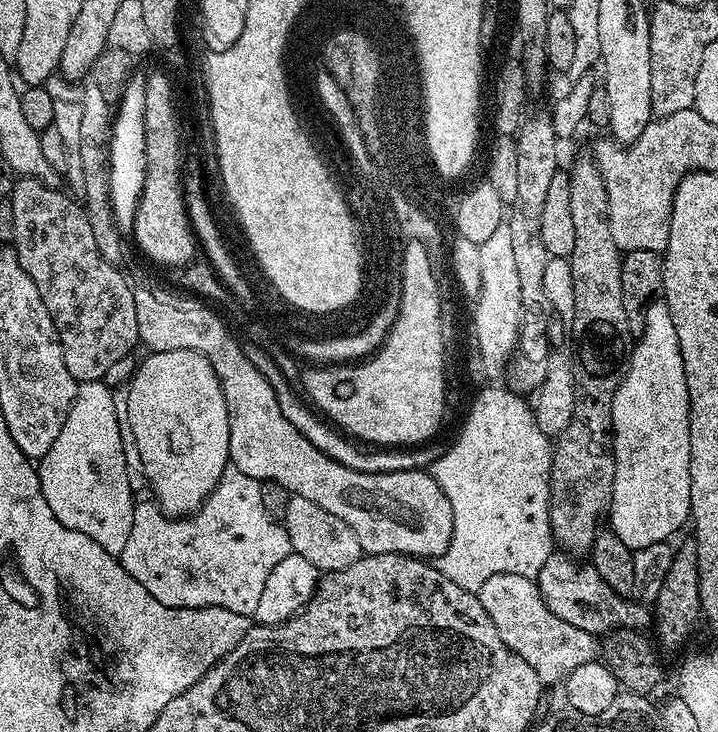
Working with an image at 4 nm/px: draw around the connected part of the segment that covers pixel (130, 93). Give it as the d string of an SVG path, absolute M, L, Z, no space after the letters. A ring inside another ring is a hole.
M135 69L127 82L123 97L116 106L111 138L111 206L115 222L122 236L135 231L137 207L140 204L142 186L146 178L146 82L149 75Z

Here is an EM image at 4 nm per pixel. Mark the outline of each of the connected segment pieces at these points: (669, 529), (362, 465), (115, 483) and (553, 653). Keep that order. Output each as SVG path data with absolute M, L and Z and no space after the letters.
M663 298L656 300L650 306L650 310L646 310L646 326L642 330L642 334L635 341L634 347L630 352L628 367L624 370L624 381L618 386L618 390L614 394L614 406L612 407L612 453L614 454L614 466L616 473L614 474L614 494L612 495L612 507L610 509L610 517L612 516L612 524L610 531L618 534L618 538L622 538L622 542L626 542L626 546L630 549L645 548L646 546L654 546L671 541L672 535L679 530L680 527L689 523L692 515L692 507L690 506L690 406L688 405L688 387L686 386L686 374L682 366L682 350L678 346L678 334L674 330L674 318L670 318L670 310L666 306Z
M285 406L282 410L285 415L286 422L294 426L296 430L308 442L313 443L322 454L326 454L328 458L334 459L342 466L349 467L350 470L357 470L358 473L378 474L405 472L408 469L421 471L430 468L433 462L445 453L447 445L439 440L432 440L423 445L413 447L411 450L368 450L372 452L364 452L360 450L353 441L350 441L345 435L342 435L335 427L332 427L327 421L324 421L311 407L291 408Z
M103 380L77 383L70 414L66 414L53 446L38 460L38 471L42 494L46 494L46 502L54 510L54 518L62 526L94 538L102 550L119 557L134 526L136 504L126 478L126 454L122 454L115 396L116 392Z
M494 574L494 578L486 578L486 582L482 582L478 595L482 610L490 614L490 622L494 622L494 630L498 630L498 638L502 638L502 642L506 642L506 646L514 650L518 658L529 664L541 685L561 683L578 666L588 664L597 657L597 639L588 631L579 630L558 618L556 614L551 614L542 602L533 577L522 574Z

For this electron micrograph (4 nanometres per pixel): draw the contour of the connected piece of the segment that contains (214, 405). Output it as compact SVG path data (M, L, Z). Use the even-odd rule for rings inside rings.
M166 350L145 357L126 388L128 417L142 458L144 479L164 513L188 516L200 509L230 464L226 398L219 378L202 354Z

